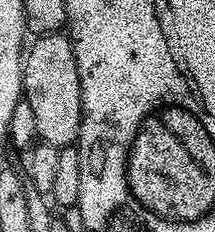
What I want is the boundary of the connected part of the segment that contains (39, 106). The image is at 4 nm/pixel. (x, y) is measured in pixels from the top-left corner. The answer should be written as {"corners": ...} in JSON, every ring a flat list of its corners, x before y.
{"corners":[[63,32,45,33,29,44,24,57,24,96,23,100,30,103,34,111,34,127,37,138,46,144,57,147,72,147,77,144,82,123,82,87,78,75,78,63,74,55,71,36]]}

